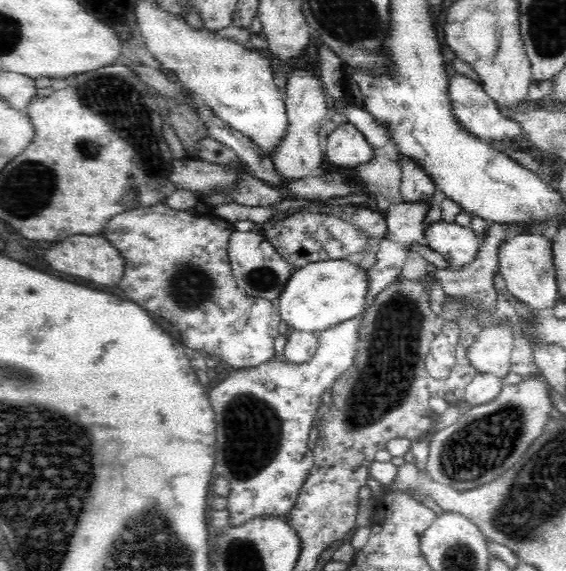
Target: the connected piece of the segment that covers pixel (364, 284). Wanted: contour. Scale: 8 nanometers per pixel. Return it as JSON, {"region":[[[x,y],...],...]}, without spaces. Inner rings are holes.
{"region":[[[345,258],[317,261],[293,270],[275,305],[290,330],[318,334],[333,325],[362,315],[369,284],[368,272]]]}

